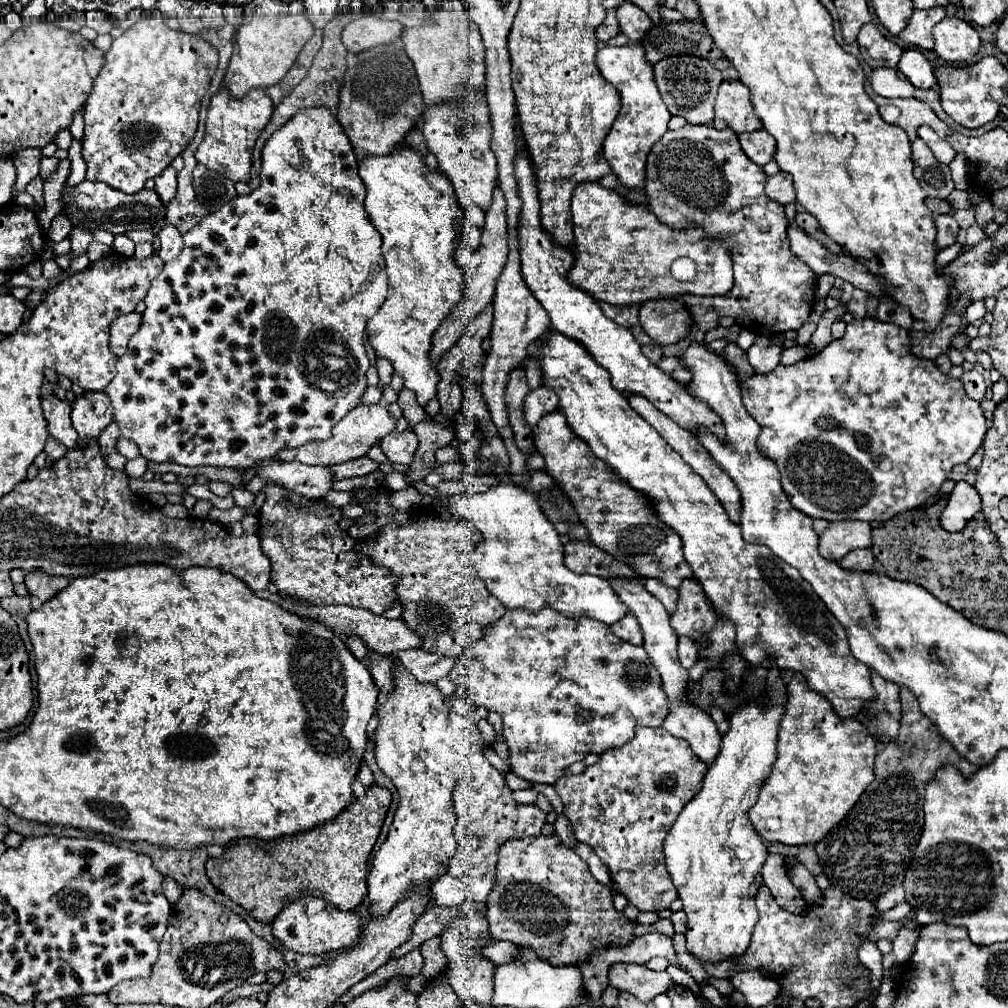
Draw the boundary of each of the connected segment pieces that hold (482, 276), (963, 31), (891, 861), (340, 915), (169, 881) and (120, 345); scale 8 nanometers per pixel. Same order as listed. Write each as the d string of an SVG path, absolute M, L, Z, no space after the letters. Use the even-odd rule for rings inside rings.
M495 186L493 190L493 202L489 206L489 210L485 212L485 226L483 226L483 236L481 236L481 244L479 248L473 252L473 258L469 262L469 266L465 266L465 290L463 290L463 300L461 304L457 304L453 308L453 312L445 318L445 322L441 324L441 328L435 332L433 336L433 348L429 352L433 364L439 360L439 356L443 352L447 352L463 334L465 326L469 320L473 320L477 314L485 312L485 308L493 302L493 294L495 294L495 284L497 278L501 274L501 270L505 268L507 262L507 254L509 254L509 244L507 244L507 214L505 214L507 202L503 192L499 190L499 186Z
M945 18L933 28L935 52L945 62L967 62L971 60L981 44L977 30L959 18Z
M901 688L901 708L901 728L895 738L899 744L887 744L883 752L877 754L875 780L849 814L815 844L823 874L833 886L839 886L855 898L879 898L887 890L903 884L905 870L913 860L913 850L923 830L925 786L935 778L935 772L953 764L969 778L979 768L961 758L957 750L939 736L935 726L921 712L917 698L907 688Z
M301 896L297 902L291 902L281 910L281 914L271 924L273 936L287 948L299 954L325 954L337 948L345 948L353 944L353 940L361 934L359 916L355 910L343 912L337 906L325 902L323 898Z
M165 878L163 880L163 894L169 898L171 904L175 904L181 898L181 886L177 886L177 882L173 882L173 878Z
M139 312L123 314L121 318L115 318L111 322L111 350L117 356L125 354L127 342L139 330L139 326L141 326L141 314Z

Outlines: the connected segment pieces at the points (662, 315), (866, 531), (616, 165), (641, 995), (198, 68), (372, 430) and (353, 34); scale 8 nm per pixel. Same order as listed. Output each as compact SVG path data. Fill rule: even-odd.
M649 300L641 304L639 322L655 342L673 344L687 336L691 314L679 302Z
M831 522L825 534L819 536L819 552L823 558L843 558L855 548L869 548L873 528L867 522Z
M601 46L597 52L597 68L601 76L613 84L621 96L621 112L603 142L603 154L621 184L627 190L639 190L645 186L645 162L651 146L661 140L669 130L667 122L671 118L665 102L653 80L653 66L645 60L641 46Z
M617 964L609 968L609 984L631 992L641 1002L651 1002L657 994L667 992L673 980L667 972L655 972L641 964Z
M147 16L143 20L139 20L137 24L133 24L129 30L123 32L123 36L115 38L113 40L113 46L111 50L105 54L105 68L101 70L101 74L97 76L95 84L93 84L93 92L89 94L87 98L87 104L85 104L85 136L83 136L83 158L87 162L87 178L93 180L93 182L105 182L107 186L111 188L117 188L125 194L135 194L139 190L143 190L145 182L155 178L157 174L161 174L171 162L173 158L177 158L185 146L189 146L195 130L197 130L197 118L199 118L199 104L201 104L201 98L205 96L207 88L209 88L209 82L215 74L215 68L217 68L217 50L203 38L195 36L195 34L187 34L187 32L179 32L179 30L169 30L169 26L163 22L161 16Z
M359 404L349 414L345 414L345 418L341 418L341 422L333 428L333 436L329 440L307 442L299 448L279 450L275 456L279 460L297 460L301 464L311 464L311 466L333 466L333 464L353 460L353 458L361 458L373 444L377 444L393 428L395 428L395 420L389 416L383 404L373 404L373 406Z
M365 14L351 20L343 30L343 44L349 52L359 54L383 44L395 44L403 34L403 26L393 20Z

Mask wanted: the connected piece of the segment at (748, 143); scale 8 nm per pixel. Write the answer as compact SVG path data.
M757 130L757 132L745 132L739 136L739 144L743 152L757 164L765 166L767 162L773 160L775 154L775 142L773 136L767 130Z

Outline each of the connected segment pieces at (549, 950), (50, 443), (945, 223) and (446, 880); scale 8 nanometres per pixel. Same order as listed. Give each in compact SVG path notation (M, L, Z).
M533 836L513 838L499 848L495 888L487 896L487 922L489 932L497 940L509 940L515 946L529 946L545 962L553 966L567 966L581 962L589 956L591 948L609 944L627 944L633 938L633 922L613 908L613 892L609 886L595 880L589 866L567 846L561 844L559 836Z
M47 438L47 444L45 444L45 454L47 454L53 462L61 460L61 456L65 456L65 452L67 452L67 448L65 448L61 442L57 442L57 440L53 440L53 438Z
M949 214L937 216L935 226L937 226L937 240L935 240L935 242L937 242L937 248L939 248L939 250L955 244L957 232L959 232L959 224L955 222L953 216L949 216Z
M445 874L431 886L431 898L437 906L459 906L465 902L465 892L459 878Z

